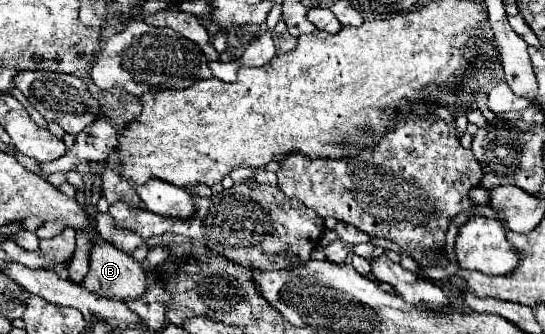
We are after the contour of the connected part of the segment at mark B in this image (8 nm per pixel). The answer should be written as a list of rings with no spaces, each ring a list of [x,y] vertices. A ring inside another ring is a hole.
[[[99,242],[91,250],[89,274],[83,280],[83,288],[87,288],[93,294],[99,294],[103,298],[129,302],[129,300],[135,300],[135,298],[139,298],[139,296],[145,294],[145,290],[147,290],[147,272],[127,252],[117,250],[109,242]]]

